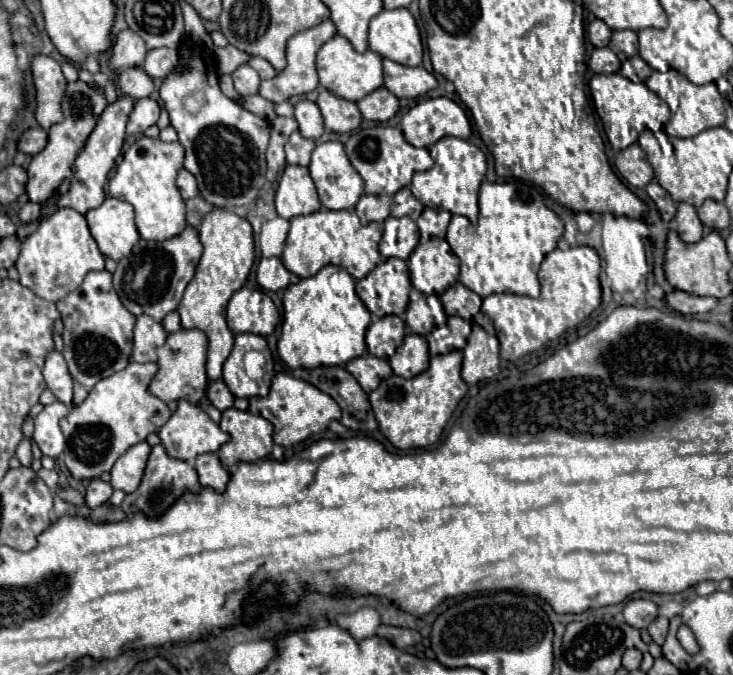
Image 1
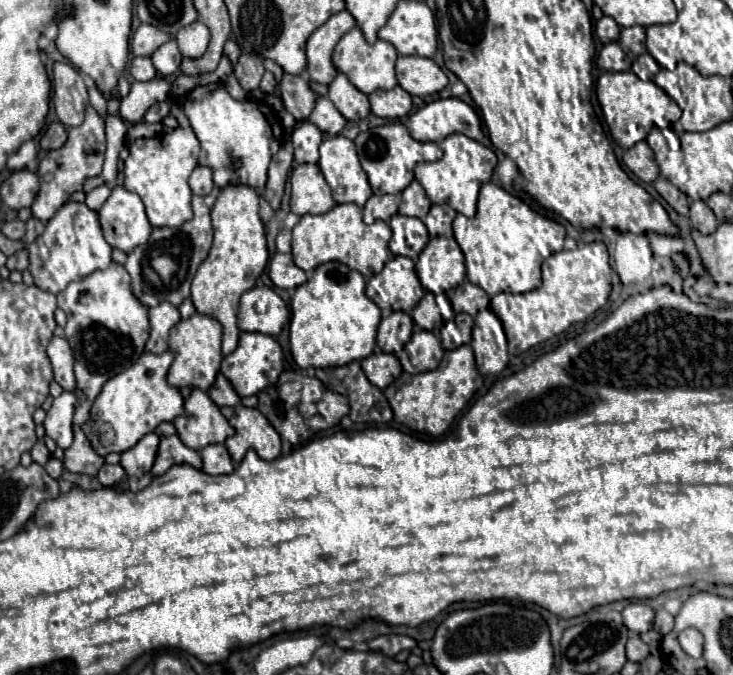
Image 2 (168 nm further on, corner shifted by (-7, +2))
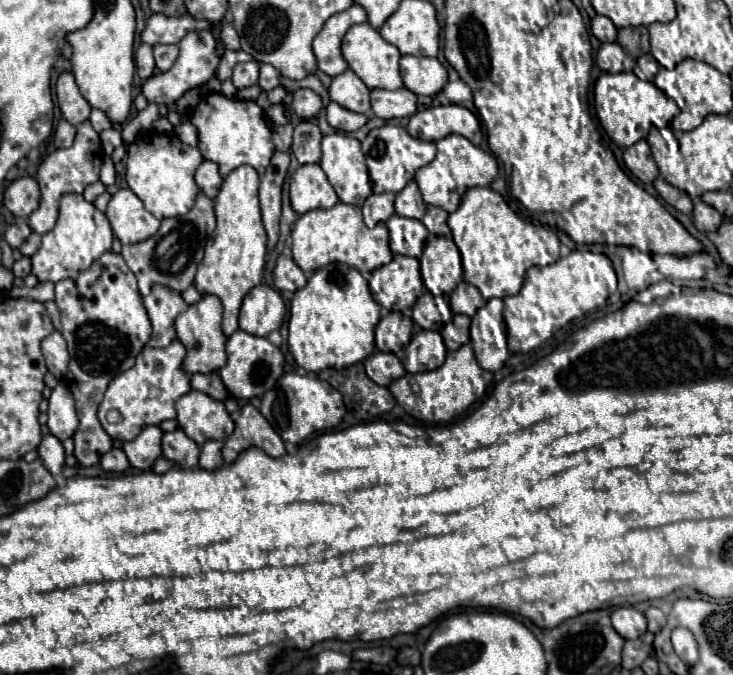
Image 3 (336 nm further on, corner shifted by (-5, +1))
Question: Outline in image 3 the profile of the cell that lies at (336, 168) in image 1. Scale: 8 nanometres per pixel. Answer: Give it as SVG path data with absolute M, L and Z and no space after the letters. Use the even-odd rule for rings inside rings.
M334 132L322 138L322 160L320 160L322 170L326 172L334 192L338 194L340 202L352 204L352 206L362 206L364 198L372 194L372 182L368 178L368 168L364 162L364 154L360 150L360 142L344 132Z

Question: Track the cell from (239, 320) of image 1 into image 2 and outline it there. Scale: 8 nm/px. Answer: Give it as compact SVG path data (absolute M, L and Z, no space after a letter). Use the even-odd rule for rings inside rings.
M254 287L242 295L238 311L240 331L278 335L290 321L290 311L270 287Z

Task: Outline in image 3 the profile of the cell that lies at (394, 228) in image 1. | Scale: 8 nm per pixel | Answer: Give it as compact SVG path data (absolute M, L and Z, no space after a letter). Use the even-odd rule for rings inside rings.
M394 214L392 218L388 218L386 226L390 232L392 254L404 254L404 256L420 258L420 254L424 250L426 236L428 236L428 230L420 220Z

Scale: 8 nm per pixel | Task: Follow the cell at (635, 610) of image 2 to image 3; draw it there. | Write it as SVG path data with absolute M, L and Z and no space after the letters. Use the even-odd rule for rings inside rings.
M622 606L612 612L612 626L622 638L640 638L646 632L646 616L632 606Z

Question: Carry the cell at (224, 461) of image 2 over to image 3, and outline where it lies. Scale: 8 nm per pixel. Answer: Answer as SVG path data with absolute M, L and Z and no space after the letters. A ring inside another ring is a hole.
M208 440L200 450L200 468L212 472L224 464L222 460L222 442L220 440Z

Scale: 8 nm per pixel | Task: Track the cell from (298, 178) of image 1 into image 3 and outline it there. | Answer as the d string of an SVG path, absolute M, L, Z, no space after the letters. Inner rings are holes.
M304 164L292 174L290 202L298 214L304 214L316 208L332 208L338 196L318 164Z

